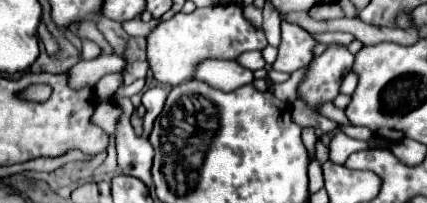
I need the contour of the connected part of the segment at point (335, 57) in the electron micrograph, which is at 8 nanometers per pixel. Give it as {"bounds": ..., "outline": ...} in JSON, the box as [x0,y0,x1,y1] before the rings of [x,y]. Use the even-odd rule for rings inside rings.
{"bounds":[299,45,355,105],"outline":[[[331,45],[323,55],[309,63],[307,77],[299,85],[299,97],[311,105],[333,101],[339,95],[341,81],[351,71],[353,61],[355,55],[351,55],[347,47]]]}

